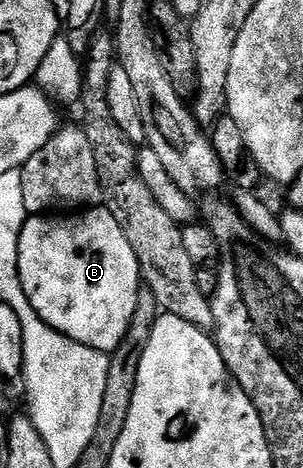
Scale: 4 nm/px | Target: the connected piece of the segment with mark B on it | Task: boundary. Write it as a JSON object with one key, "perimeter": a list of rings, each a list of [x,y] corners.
{"perimeter":[[[92,206],[86,210],[76,211],[74,214],[31,214],[28,215],[25,226],[19,235],[19,273],[21,286],[25,290],[25,298],[37,310],[37,314],[49,327],[57,330],[62,336],[68,336],[73,342],[81,342],[98,352],[112,353],[117,346],[121,346],[121,338],[129,330],[129,322],[133,318],[133,310],[137,306],[137,294],[141,287],[141,273],[139,263],[133,254],[133,246],[129,246],[129,238],[125,238],[125,230],[117,226],[117,218],[109,214],[109,210],[102,206]]]}

